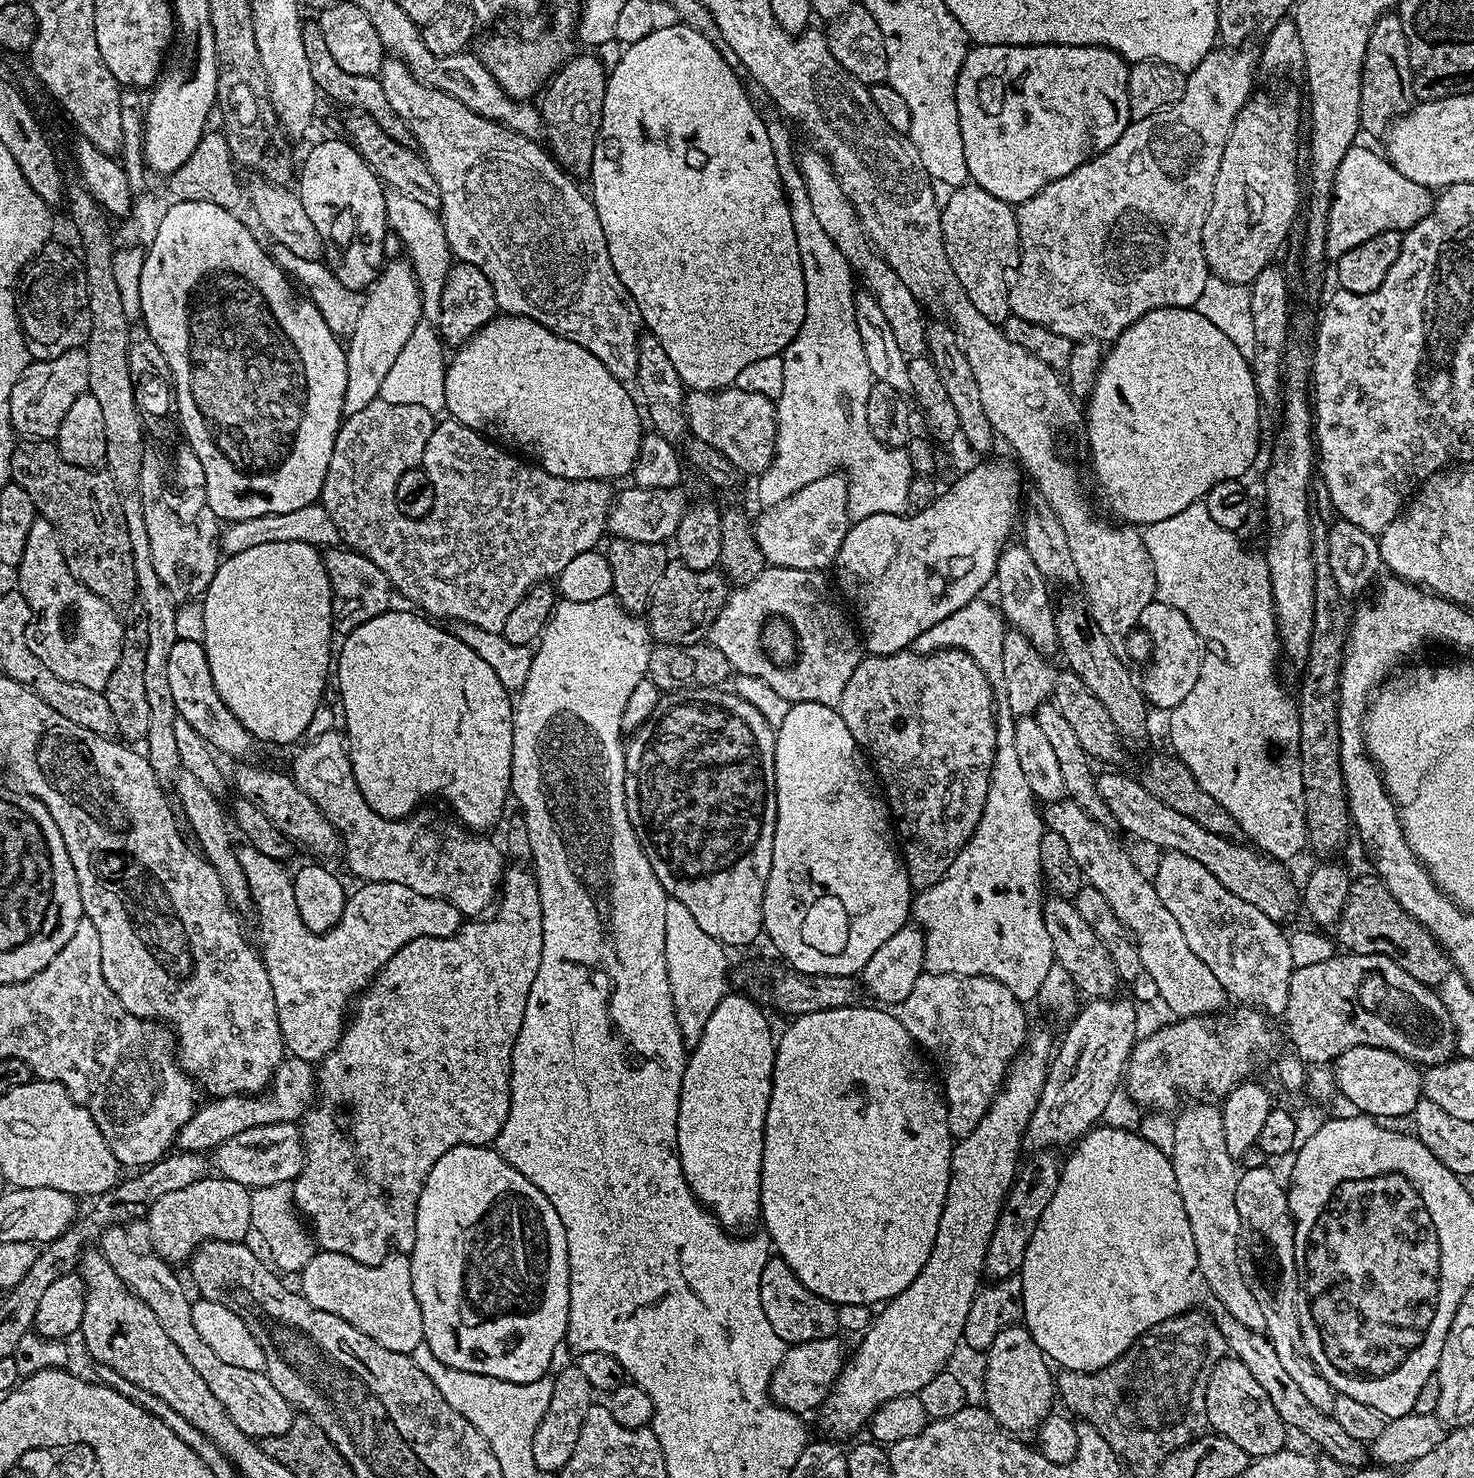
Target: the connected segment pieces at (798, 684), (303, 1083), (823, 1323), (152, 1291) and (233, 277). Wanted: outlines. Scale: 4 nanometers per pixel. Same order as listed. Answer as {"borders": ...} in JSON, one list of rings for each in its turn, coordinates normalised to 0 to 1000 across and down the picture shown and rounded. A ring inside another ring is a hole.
{"borders":[[[[519,384],[514,391],[508,395],[501,396],[495,403],[491,412],[483,422],[482,434],[490,440],[499,455],[517,459],[520,464],[523,464],[537,476],[552,475],[569,480],[571,467],[574,465],[577,456],[579,456],[584,448],[581,445],[581,438],[585,436],[585,433],[583,430],[578,433],[581,428],[581,425],[575,428],[575,424],[579,423],[578,419],[573,422],[576,415],[574,413],[570,417],[571,414],[567,414],[567,411],[559,406],[559,401],[556,401],[556,398],[559,398],[559,395],[556,395],[558,389],[558,386],[555,390],[545,390],[545,386],[541,385],[539,387],[524,387]],[[527,415],[533,415],[540,429],[540,445],[531,451],[522,447],[518,438],[516,436],[516,428],[519,420]]],[[[193,717],[187,722],[183,737],[176,740],[164,740],[142,744],[142,747],[136,746],[132,754],[123,762],[119,769],[119,776],[123,779],[143,780],[147,775],[170,765],[172,762],[181,760],[197,760],[203,758],[209,752],[215,741],[216,734],[212,721],[208,717]]],[[[522,851],[520,857],[517,857],[514,876],[517,881],[517,886],[522,894],[522,900],[525,900],[525,903],[528,903],[528,905],[533,910],[555,908],[558,905],[568,903],[568,883],[547,873],[547,870],[544,870],[544,867],[541,867],[539,859],[536,859],[536,857],[533,857],[532,853]]],[[[77,829],[72,832],[66,840],[66,846],[71,849],[72,854],[77,857],[77,862],[80,862],[85,870],[102,884],[113,904],[123,913],[124,918],[132,924],[132,927],[140,935],[145,945],[151,949],[161,968],[172,973],[191,972],[194,970],[199,957],[198,951],[194,949],[194,946],[191,946],[191,943],[189,943],[189,940],[186,940],[183,932],[179,928],[161,927],[161,924],[151,922],[151,919],[148,919],[148,916],[145,916],[142,911],[140,911],[139,907],[134,905],[134,899],[132,899],[130,891],[131,880],[128,880],[127,876],[125,875],[125,869],[117,859],[119,857],[102,846],[97,847],[87,837],[87,833],[86,830]]],[[[119,135],[109,150],[104,164],[98,171],[95,199],[96,219],[111,240],[111,246],[118,260],[118,276],[119,279],[122,278],[122,287],[128,297],[127,302],[134,310],[134,313],[137,313],[137,318],[140,318],[140,337],[147,353],[175,350],[178,348],[197,348],[197,345],[205,345],[205,342],[215,340],[221,325],[224,309],[227,306],[227,296],[234,283],[236,239],[231,228],[227,227],[224,221],[221,221],[221,215],[218,215],[214,204],[201,197],[195,185],[185,177],[183,172],[180,172],[172,158],[170,158],[170,156],[164,153],[161,147],[159,147],[157,141],[145,139],[145,137],[131,135]]]]}

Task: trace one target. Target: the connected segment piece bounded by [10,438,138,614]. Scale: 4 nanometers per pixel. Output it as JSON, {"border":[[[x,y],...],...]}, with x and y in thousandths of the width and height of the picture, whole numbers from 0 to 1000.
{"border":[[[16,296],[12,300],[7,310],[8,319],[7,327],[15,329],[18,334],[20,334],[20,340],[23,340],[25,347],[33,352],[41,363],[41,369],[45,378],[45,383],[47,383],[47,388],[58,396],[69,407],[72,407],[79,415],[93,408],[92,386],[91,386],[91,375],[88,372],[88,361],[85,359],[85,350],[83,348],[81,333],[77,329],[77,323],[72,318],[50,315],[42,310],[42,307],[35,298],[22,298]]]}

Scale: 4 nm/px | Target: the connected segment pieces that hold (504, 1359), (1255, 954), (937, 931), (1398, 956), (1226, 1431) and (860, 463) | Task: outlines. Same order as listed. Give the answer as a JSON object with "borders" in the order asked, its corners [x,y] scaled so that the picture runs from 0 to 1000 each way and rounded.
{"borders":[[[[311,774],[292,792],[289,800],[286,802],[286,808],[284,811],[282,819],[282,837],[278,848],[280,854],[280,867],[281,867],[281,878],[284,878],[284,884],[286,886],[287,909],[303,924],[308,927],[316,927],[319,930],[327,930],[332,932],[338,932],[349,936],[362,935],[365,932],[372,930],[372,925],[374,923],[374,917],[379,909],[383,909],[385,903],[385,890],[387,889],[387,859],[385,859],[385,844],[384,843],[384,832],[381,829],[381,824],[379,824],[379,819],[373,816],[370,808],[362,802],[349,789],[346,789],[340,783],[339,780],[334,775],[325,774]]],[[[790,576],[788,579],[789,580],[782,596],[789,613],[799,622],[807,643],[821,654],[835,676],[837,675],[841,677],[841,679],[855,683],[862,687],[862,686],[866,688],[870,687],[874,680],[874,662],[877,661],[878,654],[874,633],[870,632],[869,626],[857,618],[856,616],[850,611],[836,605],[821,589],[818,588],[818,586],[815,586],[810,581],[807,581],[799,576]]],[[[657,568],[657,573],[647,581],[645,589],[634,599],[621,604],[618,622],[627,632],[627,657],[651,660],[671,660],[680,664],[693,678],[702,677],[715,647],[712,633],[708,624],[707,593],[684,593],[681,582],[665,582],[668,571]]],[[[927,592],[919,593],[917,595],[913,608],[913,613],[909,618],[909,624],[906,626],[905,631],[907,633],[906,635],[908,639],[908,635],[909,635],[909,639],[912,641],[910,642],[914,643],[915,645],[938,645],[940,648],[948,651],[948,654],[951,654],[951,656],[954,656],[954,659],[957,659],[957,662],[969,667],[976,667],[984,659],[982,646],[977,642],[977,638],[972,635],[967,627],[965,627],[965,624],[962,624],[957,618],[954,618],[954,616],[951,616],[951,613],[948,613],[948,610],[946,610],[946,605],[943,605],[943,602],[940,602],[940,599],[937,597],[936,593]]],[[[835,916],[831,917],[830,919],[826,922],[826,924],[824,924],[821,930],[821,935],[818,938],[818,959],[820,967],[824,971],[834,973],[837,978],[845,981],[847,986],[861,985],[872,979],[872,967],[870,959],[867,959],[867,954],[864,954],[864,949],[862,949],[859,940],[856,940],[856,938],[852,934],[851,930],[848,930],[846,924]]],[[[522,81],[520,82],[521,93],[522,93],[522,99],[525,101],[525,110],[528,110],[528,118],[532,127],[532,133],[535,135],[535,139],[536,139],[536,150],[539,150],[539,161],[541,161],[541,175],[544,175],[544,183],[547,188],[547,215],[544,218],[541,226],[536,231],[536,234],[533,234],[531,239],[532,242],[531,267],[525,272],[526,275],[526,306],[519,319],[515,320],[514,325],[516,325],[513,327],[513,336],[516,338],[516,342],[527,341],[533,337],[536,337],[541,332],[544,332],[544,329],[547,329],[558,322],[566,320],[568,318],[571,318],[572,321],[575,325],[575,348],[579,353],[590,350],[590,348],[611,348],[616,344],[617,326],[619,325],[620,320],[617,315],[617,310],[615,309],[614,304],[602,303],[598,299],[596,299],[596,296],[593,296],[593,294],[590,294],[590,288],[588,286],[589,270],[590,269],[590,264],[592,263],[593,258],[592,256],[590,248],[588,246],[588,239],[585,237],[585,229],[582,229],[582,218],[579,218],[579,202],[581,201],[580,196],[579,194],[578,195],[578,189],[579,192],[579,185],[578,181],[575,179],[575,176],[571,175],[571,169],[569,169],[569,166],[566,166],[566,164],[563,164],[560,156],[558,156],[558,152],[555,150],[555,147],[552,145],[552,139],[550,137],[550,131],[547,131],[547,123],[543,117],[542,110],[539,108],[539,103],[537,106],[537,88],[538,89],[538,87],[535,86],[531,81],[529,81]]]]}

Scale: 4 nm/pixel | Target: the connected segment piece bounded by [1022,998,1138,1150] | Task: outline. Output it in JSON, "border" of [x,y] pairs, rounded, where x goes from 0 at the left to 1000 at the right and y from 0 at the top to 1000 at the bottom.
{"border":[[[758,675],[751,676],[739,676],[736,682],[733,681],[732,684],[727,688],[727,694],[722,698],[722,702],[718,702],[718,708],[716,710],[714,719],[711,721],[711,726],[710,727],[710,732],[707,735],[707,740],[704,743],[704,748],[701,751],[701,754],[699,756],[699,759],[695,763],[693,767],[693,774],[697,778],[716,778],[718,777],[718,774],[727,775],[728,773],[733,771],[737,766],[741,765],[747,760],[747,755],[750,751],[751,746],[753,746],[754,741],[758,739],[761,735],[761,729],[763,727],[765,722],[765,714],[768,712],[768,708],[770,708],[772,703],[772,698],[771,698],[771,682],[765,677],[757,677]]]}

